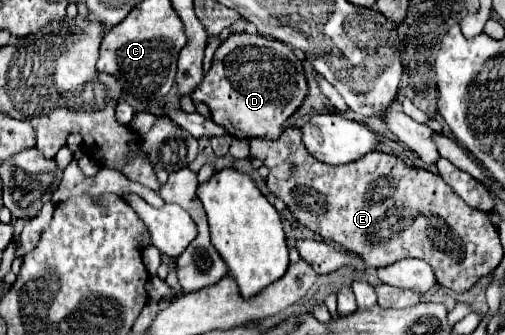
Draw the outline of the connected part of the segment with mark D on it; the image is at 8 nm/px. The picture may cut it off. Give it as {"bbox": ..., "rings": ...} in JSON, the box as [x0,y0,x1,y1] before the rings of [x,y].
{"bbox":[194,32,308,140],"rings":[[[240,32],[240,34],[230,34],[228,40],[218,46],[216,52],[218,52],[218,68],[216,68],[216,58],[214,58],[214,66],[210,68],[210,72],[202,78],[202,82],[194,90],[194,102],[196,104],[206,102],[210,108],[212,120],[216,124],[224,126],[228,130],[228,134],[234,138],[246,138],[246,140],[278,138],[284,130],[286,120],[302,106],[302,102],[308,94],[304,66],[296,58],[294,50],[288,44],[278,42],[274,38]]]}

